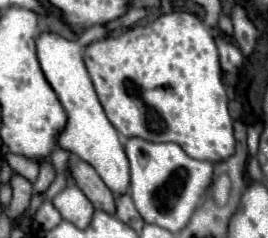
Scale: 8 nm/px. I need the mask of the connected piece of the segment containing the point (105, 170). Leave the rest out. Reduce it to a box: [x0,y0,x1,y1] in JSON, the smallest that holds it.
[36,32,130,194]

